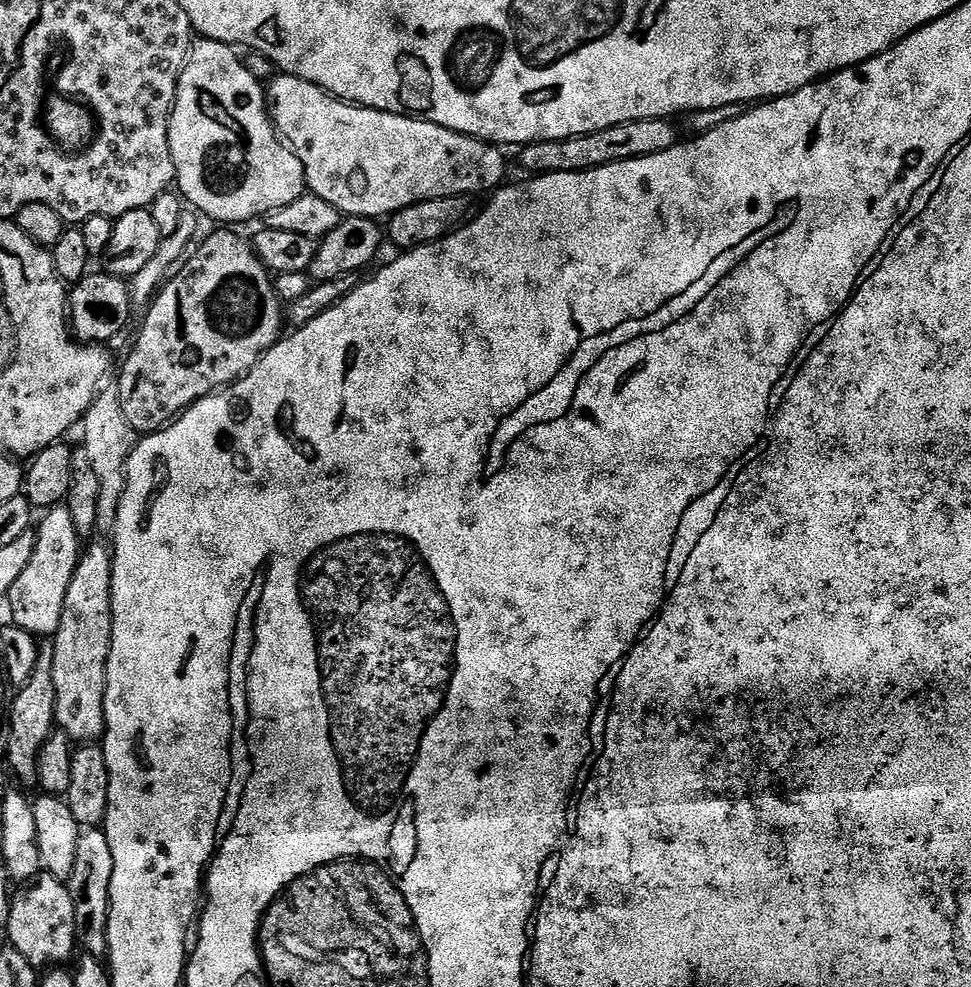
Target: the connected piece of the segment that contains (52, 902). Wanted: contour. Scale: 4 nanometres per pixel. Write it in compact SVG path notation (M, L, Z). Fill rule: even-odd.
M41 874L17 892L20 893L11 897L8 944L37 970L67 965L64 963L73 959L72 951L78 948L74 898L70 898L67 883L53 876Z

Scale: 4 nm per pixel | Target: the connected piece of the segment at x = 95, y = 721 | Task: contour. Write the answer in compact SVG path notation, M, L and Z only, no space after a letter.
M93 539L76 563L70 588L66 590L66 606L62 606L62 622L51 637L54 662L54 710L59 731L72 742L96 742L104 734L104 699L106 698L106 666L112 645L112 550L107 543Z

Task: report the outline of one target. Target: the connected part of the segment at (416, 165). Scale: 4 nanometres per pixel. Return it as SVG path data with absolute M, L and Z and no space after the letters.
M280 74L277 77L266 88L273 123L302 162L307 191L330 202L345 217L387 218L406 206L414 206L414 202L419 200L447 196L468 198L471 192L488 194L505 183L508 164L500 153L503 151L487 140L463 136L461 132L451 132L448 128L432 124L429 120L418 120L415 116L396 116L392 112L349 104L297 76Z

